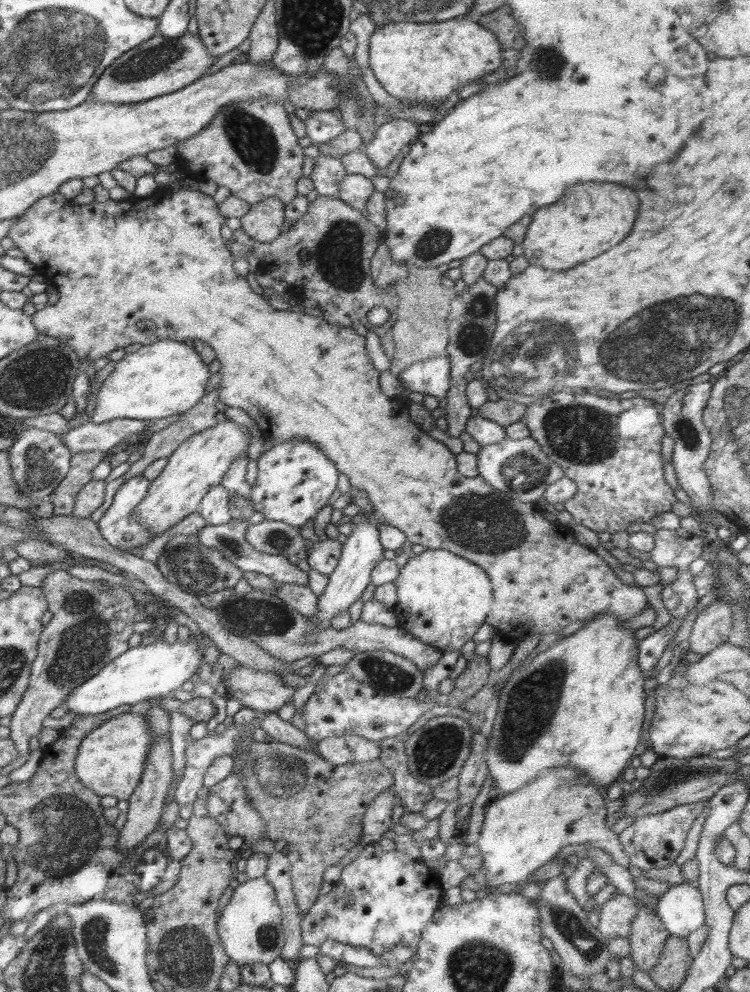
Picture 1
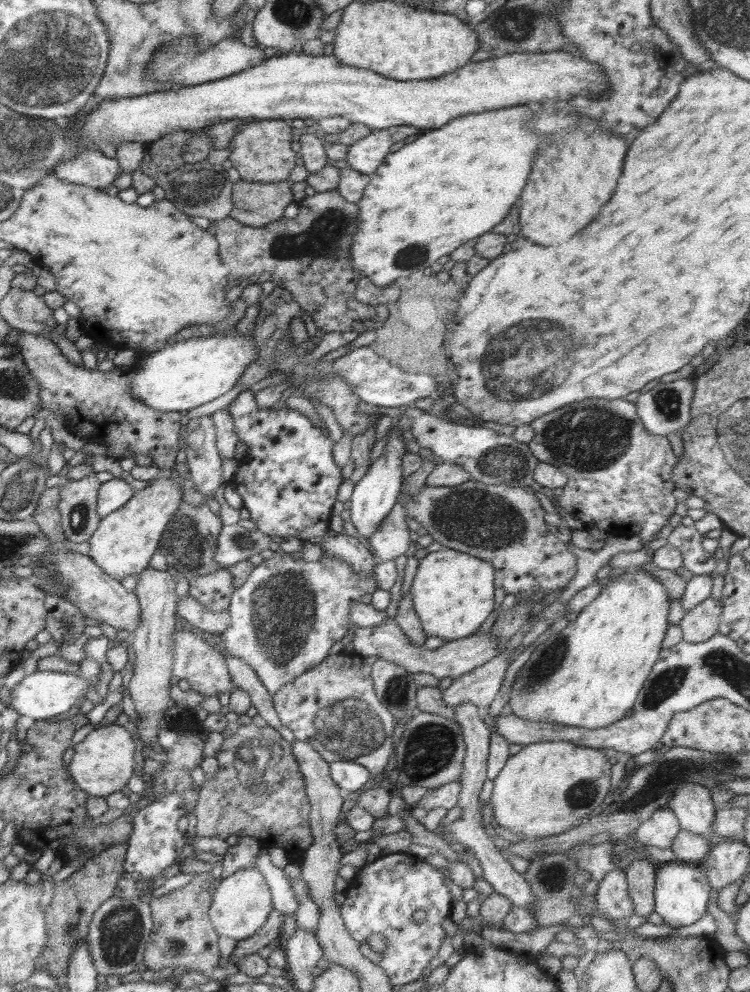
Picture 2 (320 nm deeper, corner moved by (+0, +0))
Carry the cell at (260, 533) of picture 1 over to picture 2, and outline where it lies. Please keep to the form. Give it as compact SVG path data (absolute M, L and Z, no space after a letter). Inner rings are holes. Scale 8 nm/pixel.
M238 524L223 526L217 538L213 560L222 569L226 569L237 562L248 560L252 554L260 554L262 550L270 549L270 542L270 536L258 530L249 531Z

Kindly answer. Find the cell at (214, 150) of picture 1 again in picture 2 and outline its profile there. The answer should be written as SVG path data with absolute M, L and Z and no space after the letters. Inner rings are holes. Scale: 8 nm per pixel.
M248 119L227 146L232 150L228 159L244 182L270 184L289 181L290 172L296 166L296 152L290 149L292 135L292 127L284 119Z

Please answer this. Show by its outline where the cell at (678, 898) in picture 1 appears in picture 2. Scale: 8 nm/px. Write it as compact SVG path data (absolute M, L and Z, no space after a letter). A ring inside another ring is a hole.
M682 861L664 862L656 868L655 912L673 929L690 926L707 913L710 890L702 869L695 869Z

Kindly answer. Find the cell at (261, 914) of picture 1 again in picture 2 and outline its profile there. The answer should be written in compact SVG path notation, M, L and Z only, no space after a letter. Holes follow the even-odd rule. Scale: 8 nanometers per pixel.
M246 868L234 872L227 878L216 881L209 920L221 937L242 941L256 935L268 922L268 916L274 910L272 896L262 873L255 868Z

